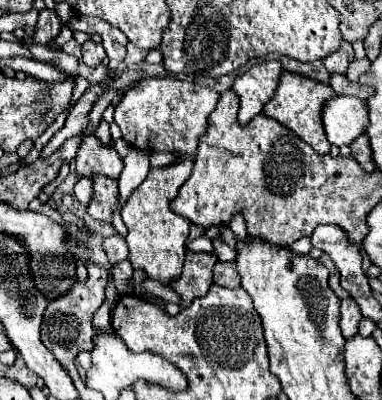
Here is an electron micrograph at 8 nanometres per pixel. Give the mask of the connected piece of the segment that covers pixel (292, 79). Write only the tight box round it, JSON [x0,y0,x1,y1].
[263,71,335,155]

